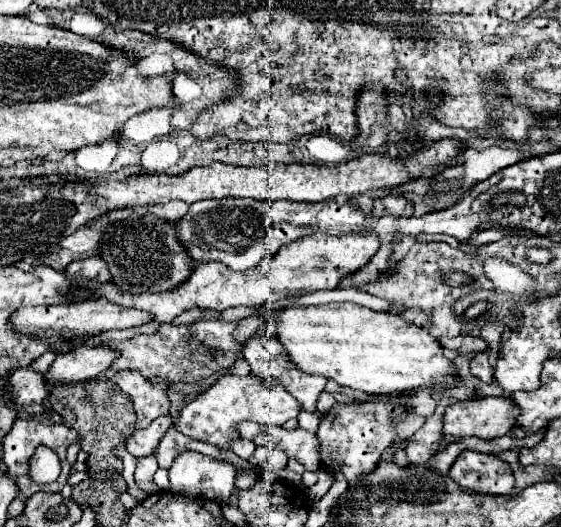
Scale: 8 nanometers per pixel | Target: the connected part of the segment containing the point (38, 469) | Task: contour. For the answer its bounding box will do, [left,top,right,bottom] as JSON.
[30,447,60,483]

